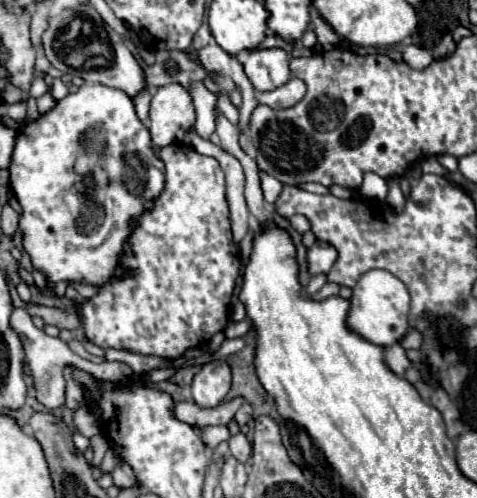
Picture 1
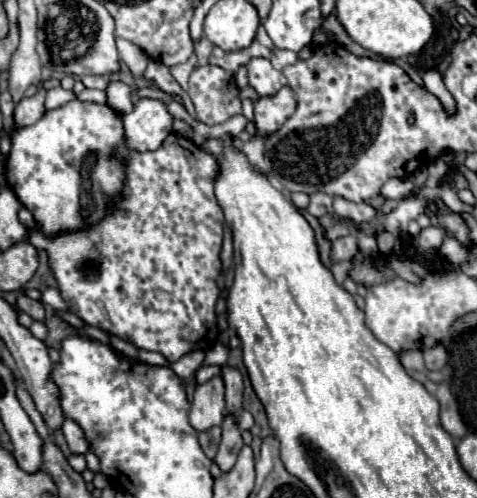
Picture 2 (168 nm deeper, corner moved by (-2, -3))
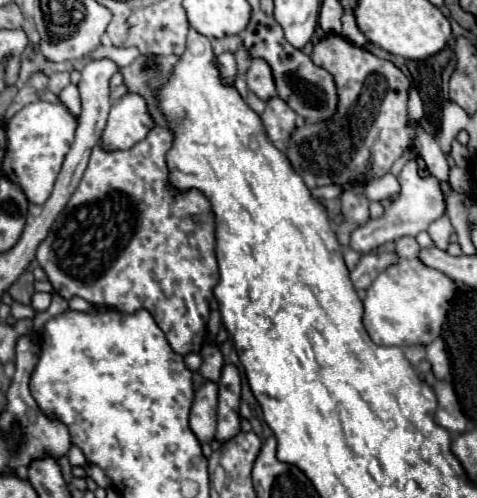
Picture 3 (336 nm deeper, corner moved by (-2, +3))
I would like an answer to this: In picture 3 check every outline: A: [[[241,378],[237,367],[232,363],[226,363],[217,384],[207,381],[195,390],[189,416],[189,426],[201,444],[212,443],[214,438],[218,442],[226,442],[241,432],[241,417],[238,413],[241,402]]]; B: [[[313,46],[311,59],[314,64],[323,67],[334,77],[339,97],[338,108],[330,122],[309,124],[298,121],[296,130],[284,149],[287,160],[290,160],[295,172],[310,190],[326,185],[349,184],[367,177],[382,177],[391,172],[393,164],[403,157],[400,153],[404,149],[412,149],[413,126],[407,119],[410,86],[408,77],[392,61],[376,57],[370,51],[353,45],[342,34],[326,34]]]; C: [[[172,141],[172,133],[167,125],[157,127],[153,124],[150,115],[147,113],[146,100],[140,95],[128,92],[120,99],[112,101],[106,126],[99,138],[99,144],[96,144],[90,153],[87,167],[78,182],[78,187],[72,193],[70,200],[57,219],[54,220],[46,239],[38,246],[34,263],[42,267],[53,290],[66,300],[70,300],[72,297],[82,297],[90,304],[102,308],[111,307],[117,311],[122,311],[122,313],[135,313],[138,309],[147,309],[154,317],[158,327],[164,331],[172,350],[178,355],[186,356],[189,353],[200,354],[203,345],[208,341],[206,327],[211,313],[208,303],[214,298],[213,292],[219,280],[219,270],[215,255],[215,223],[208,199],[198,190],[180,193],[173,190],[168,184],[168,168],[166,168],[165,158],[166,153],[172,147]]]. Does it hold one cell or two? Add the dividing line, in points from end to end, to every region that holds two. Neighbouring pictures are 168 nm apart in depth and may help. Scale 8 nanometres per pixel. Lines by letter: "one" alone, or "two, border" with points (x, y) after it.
A: two, border (217, 384), (216, 411), (215, 437)
B: one
C: two, border (153, 124), (148, 129), (148, 132), (129, 148), (105, 150), (98, 145)

